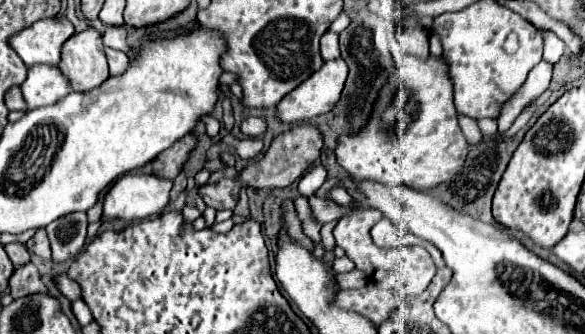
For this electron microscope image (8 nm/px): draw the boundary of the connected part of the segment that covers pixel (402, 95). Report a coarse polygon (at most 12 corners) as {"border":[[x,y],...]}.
{"border":[[396,59],[352,177],[420,191],[462,169],[446,63]]}

